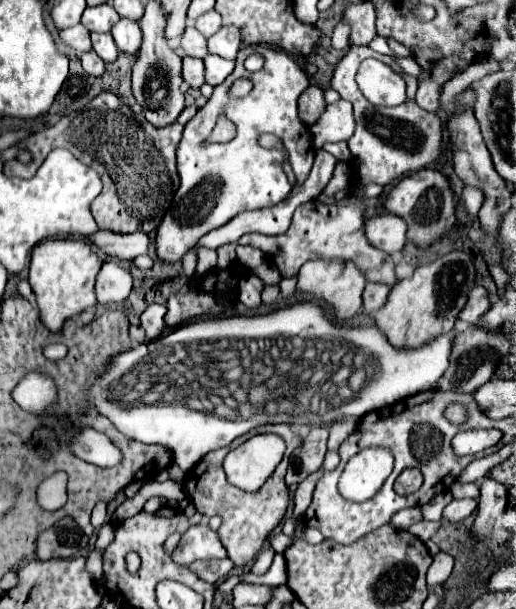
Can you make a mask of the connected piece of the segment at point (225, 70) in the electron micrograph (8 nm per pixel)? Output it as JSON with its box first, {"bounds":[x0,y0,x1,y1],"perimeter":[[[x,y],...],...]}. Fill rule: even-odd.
{"bounds":[204,55,234,85],"perimeter":[[[208,55],[204,59],[204,67],[206,67],[206,83],[220,85],[234,71],[234,61],[222,59],[220,55]]]}

